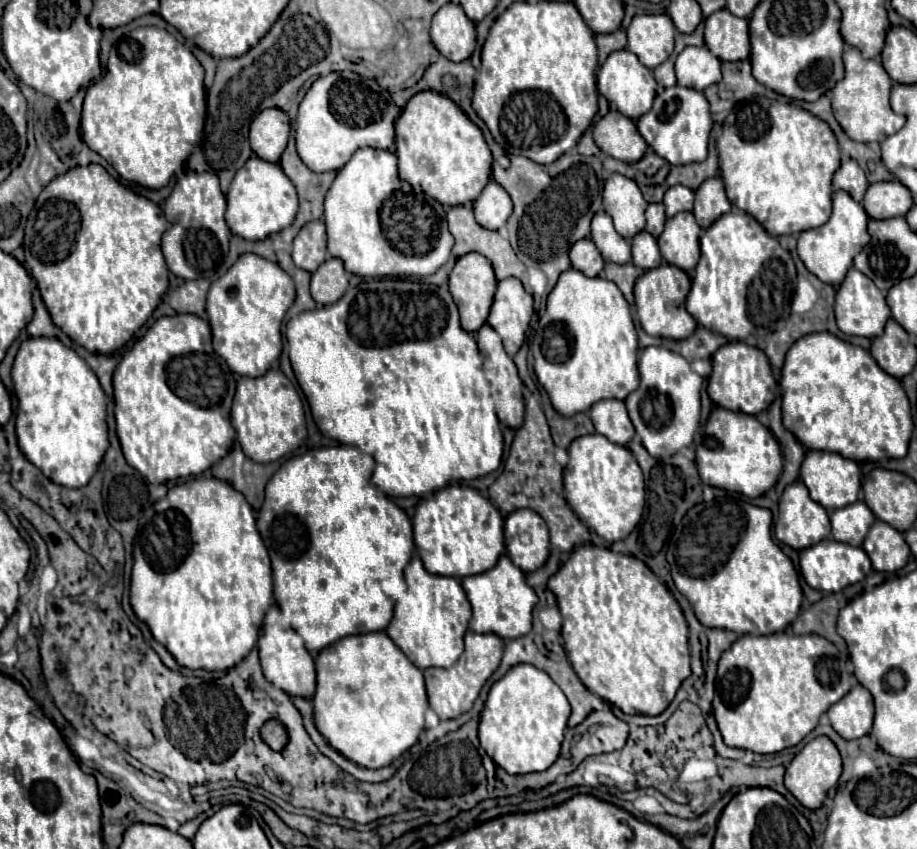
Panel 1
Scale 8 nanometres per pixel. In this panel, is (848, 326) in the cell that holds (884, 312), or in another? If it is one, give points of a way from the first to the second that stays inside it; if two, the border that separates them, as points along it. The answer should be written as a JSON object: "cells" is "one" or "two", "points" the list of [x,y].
{"cells":"one","points":[[859,331]]}

